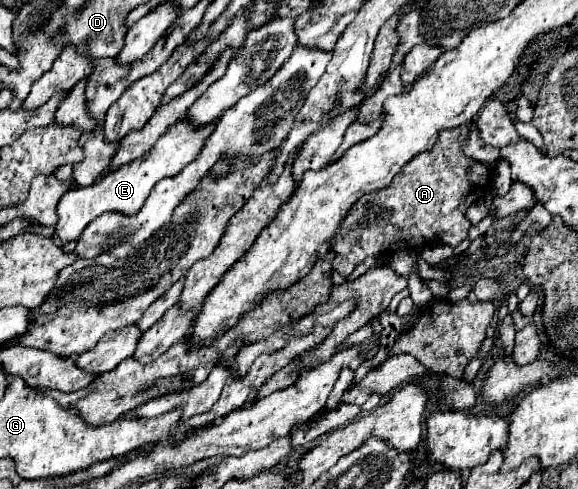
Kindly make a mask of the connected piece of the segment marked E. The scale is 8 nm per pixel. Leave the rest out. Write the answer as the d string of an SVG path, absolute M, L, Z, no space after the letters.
M178 119L156 141L156 145L148 153L144 153L142 157L138 157L130 165L124 165L124 167L118 167L118 169L110 171L106 177L102 177L100 181L96 181L90 187L80 187L80 189L66 191L62 195L58 207L56 207L58 223L54 225L54 237L60 239L62 245L68 243L68 241L76 241L80 237L80 233L84 231L84 227L92 219L96 219L98 215L102 215L106 211L118 211L118 213L124 213L124 215L138 213L138 209L146 201L150 189L162 177L172 177L174 173L180 173L182 167L188 165L198 155L198 149L202 149L202 141L206 139L206 133L210 133L212 127L214 127L214 121L204 125L204 127L192 127L184 119Z

